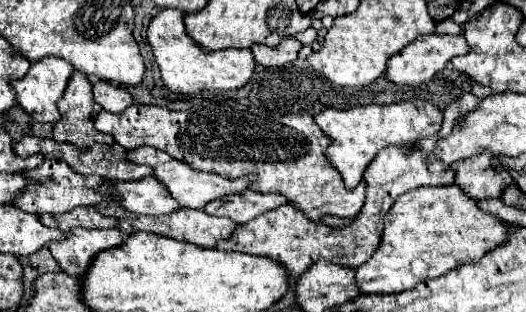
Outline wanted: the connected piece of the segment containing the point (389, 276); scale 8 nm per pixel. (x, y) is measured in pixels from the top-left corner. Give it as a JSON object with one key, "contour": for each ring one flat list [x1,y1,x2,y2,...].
{"contour":[[458,184,416,188,402,194,386,214,384,234,374,256,356,270,364,294,394,294,418,282,438,278,466,262,478,262,486,252,508,242,508,222,480,210]]}

